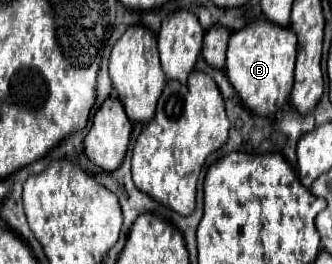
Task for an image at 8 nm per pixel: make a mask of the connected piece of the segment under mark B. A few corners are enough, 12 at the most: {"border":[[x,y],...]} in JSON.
{"border":[[257,19],[231,35],[225,73],[249,111],[293,89],[295,33]]}

